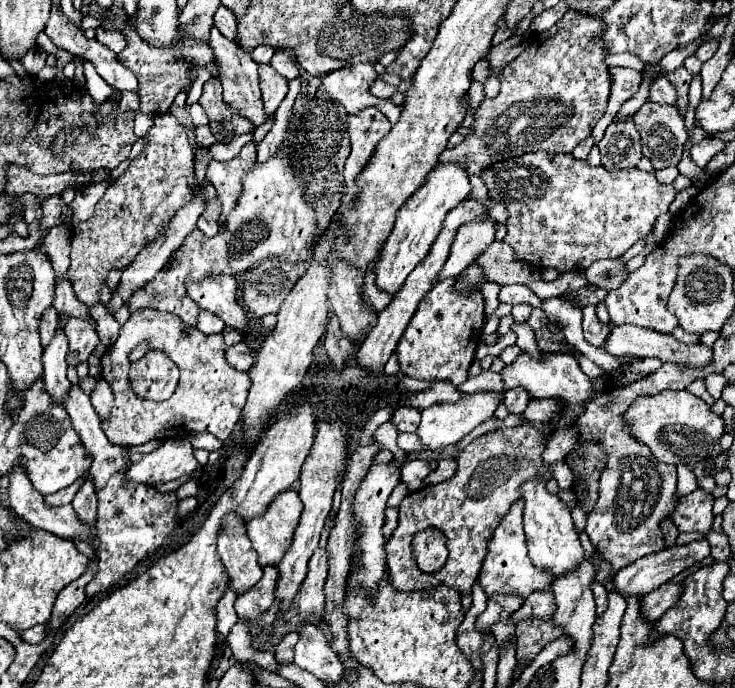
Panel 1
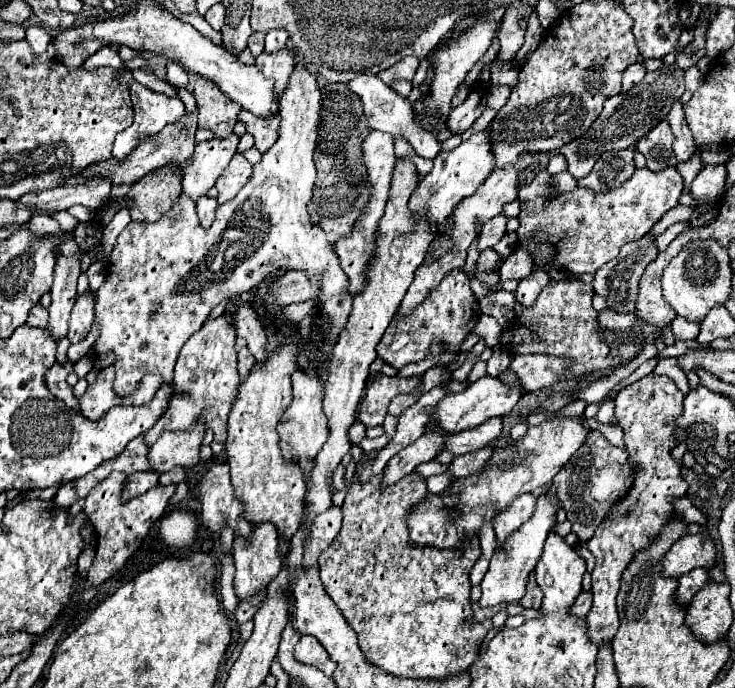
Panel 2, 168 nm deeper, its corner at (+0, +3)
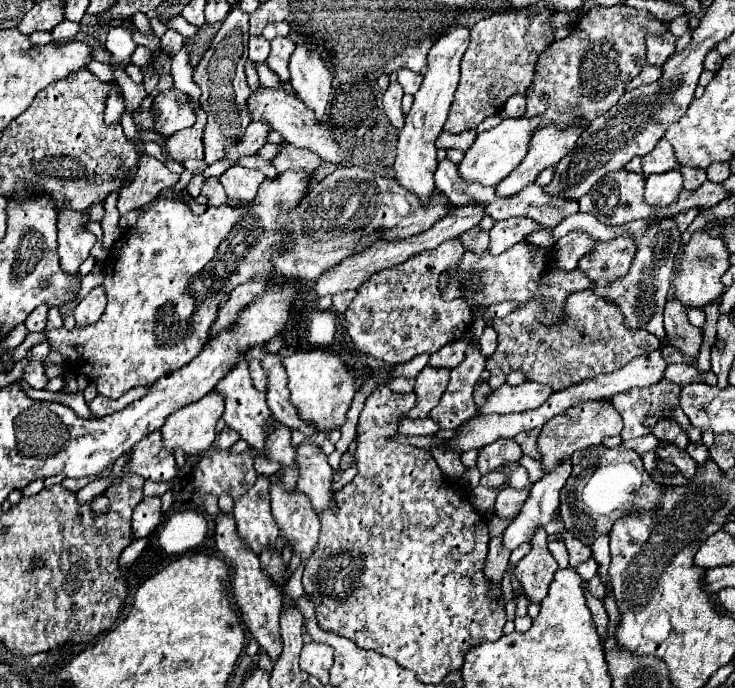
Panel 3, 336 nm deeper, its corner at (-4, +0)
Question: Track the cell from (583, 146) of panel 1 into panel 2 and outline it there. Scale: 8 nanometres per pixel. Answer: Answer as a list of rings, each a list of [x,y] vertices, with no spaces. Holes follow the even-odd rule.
[[[554,153],[554,155],[550,157],[550,161],[548,161],[548,171],[550,171],[550,173],[560,173],[560,171],[568,171],[564,155],[560,157],[560,153]]]

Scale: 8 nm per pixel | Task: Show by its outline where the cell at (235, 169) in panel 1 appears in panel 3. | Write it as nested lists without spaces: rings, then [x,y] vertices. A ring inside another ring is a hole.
[[[232,166],[230,170],[226,170],[220,178],[228,198],[236,198],[236,200],[254,200],[258,194],[258,186],[266,180],[266,176],[258,170],[248,170],[242,166]]]

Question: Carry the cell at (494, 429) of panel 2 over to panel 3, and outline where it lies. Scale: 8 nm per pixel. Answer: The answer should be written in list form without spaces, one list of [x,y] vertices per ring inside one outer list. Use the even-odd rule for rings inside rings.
[[[498,440],[494,444],[488,444],[484,450],[478,452],[478,470],[480,476],[486,476],[488,472],[496,470],[498,466],[506,462],[520,462],[522,450],[518,448],[516,440]]]

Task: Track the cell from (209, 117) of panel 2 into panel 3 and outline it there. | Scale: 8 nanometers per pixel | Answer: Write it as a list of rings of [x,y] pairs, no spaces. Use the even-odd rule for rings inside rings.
[[[232,8],[232,12],[226,16],[222,28],[216,32],[210,50],[204,54],[200,64],[194,70],[194,82],[200,86],[202,96],[200,104],[204,112],[208,114],[208,124],[206,124],[206,136],[204,136],[204,148],[206,164],[214,164],[218,160],[224,160],[228,140],[230,144],[236,144],[242,140],[248,124],[252,122],[252,116],[248,112],[248,98],[250,98],[250,88],[246,84],[246,74],[244,74],[245,63],[248,59],[248,52],[244,48],[244,32],[248,32],[248,16],[240,8]]]

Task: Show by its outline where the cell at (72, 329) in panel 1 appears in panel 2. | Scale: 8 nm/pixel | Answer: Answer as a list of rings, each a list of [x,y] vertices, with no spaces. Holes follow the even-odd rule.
[[[86,291],[76,299],[70,315],[70,331],[68,331],[70,343],[84,341],[90,333],[92,321],[94,321],[94,297],[90,291]]]

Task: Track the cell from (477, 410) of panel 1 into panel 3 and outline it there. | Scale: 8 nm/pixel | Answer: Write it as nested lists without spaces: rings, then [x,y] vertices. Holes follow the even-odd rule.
[[[522,382],[520,386],[500,386],[494,390],[484,406],[482,414],[516,414],[516,412],[528,412],[534,408],[540,408],[550,396],[552,388],[548,384],[536,384],[536,382]]]

